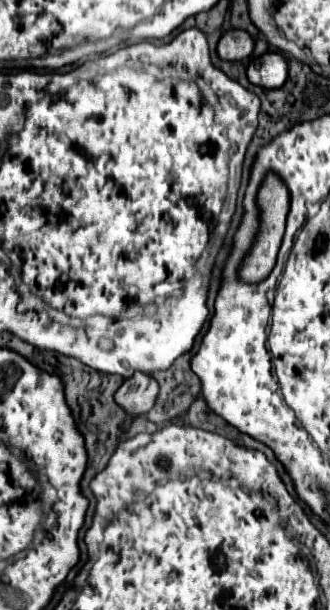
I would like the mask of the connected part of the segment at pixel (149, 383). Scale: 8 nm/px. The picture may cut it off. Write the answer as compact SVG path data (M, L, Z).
M134 373L116 391L116 401L126 409L126 413L138 417L148 415L158 397L158 381L146 373Z

